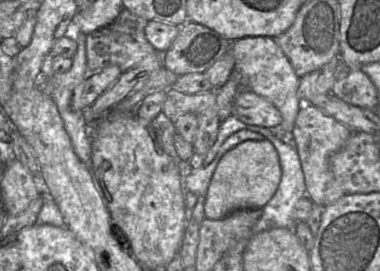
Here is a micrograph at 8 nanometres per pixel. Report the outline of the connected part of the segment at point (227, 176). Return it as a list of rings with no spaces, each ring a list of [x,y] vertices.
[[[248,140],[228,151],[213,173],[204,200],[208,219],[220,220],[244,209],[262,209],[275,194],[281,180],[278,153],[268,140]]]

